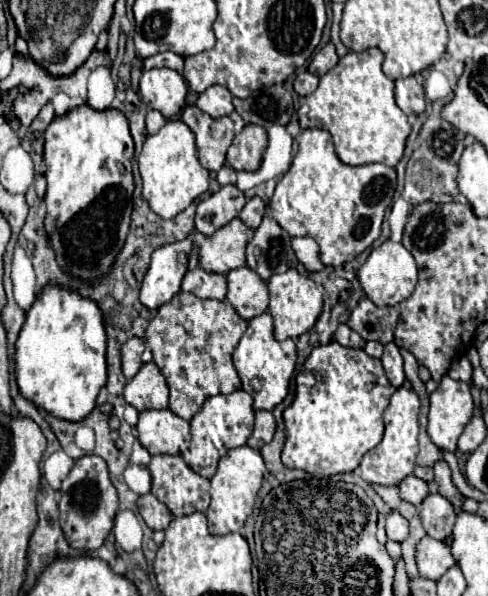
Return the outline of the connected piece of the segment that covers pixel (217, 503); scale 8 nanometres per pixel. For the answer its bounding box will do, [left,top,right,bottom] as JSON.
[206,445,266,535]

